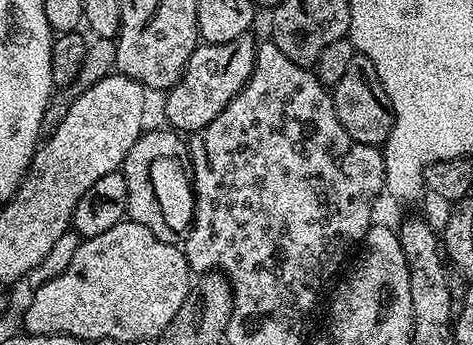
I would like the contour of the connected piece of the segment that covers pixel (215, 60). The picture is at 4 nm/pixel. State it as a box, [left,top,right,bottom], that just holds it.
[163,34,257,134]

